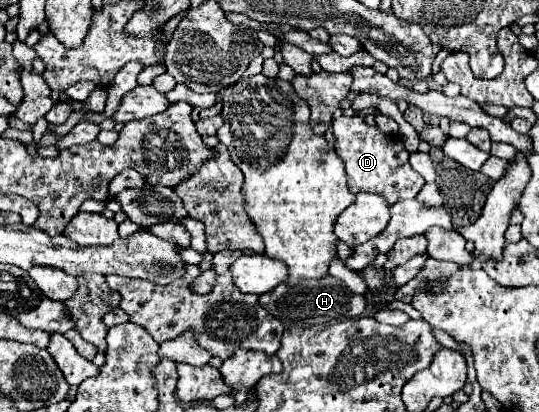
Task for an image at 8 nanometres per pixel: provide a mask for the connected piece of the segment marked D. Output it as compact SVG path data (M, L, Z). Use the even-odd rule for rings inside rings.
M339 117L333 121L333 135L335 135L335 151L345 163L347 183L351 193L367 191L367 193L381 193L389 205L399 199L411 199L407 195L417 195L423 187L423 179L411 169L409 153L403 147L399 135L385 135L377 127L369 127L363 117Z

